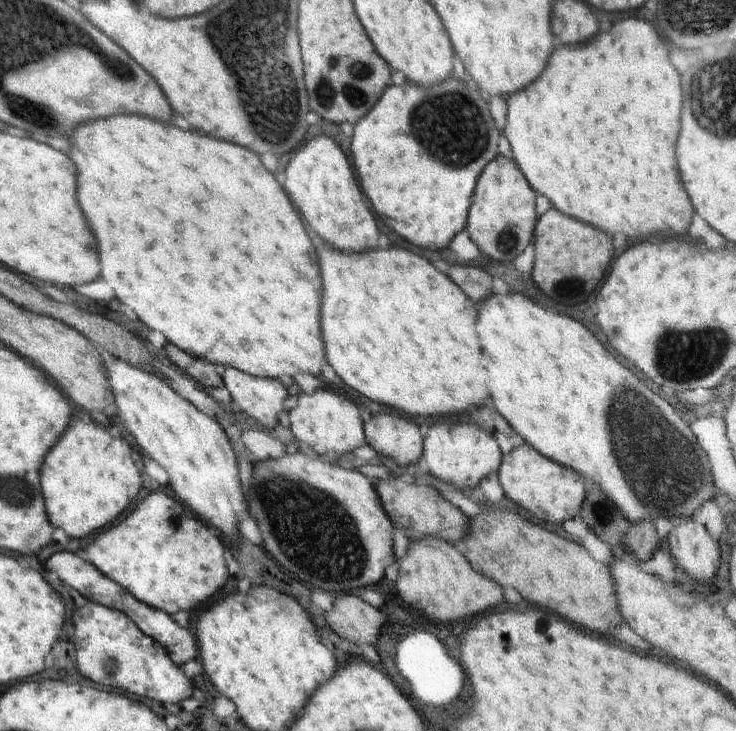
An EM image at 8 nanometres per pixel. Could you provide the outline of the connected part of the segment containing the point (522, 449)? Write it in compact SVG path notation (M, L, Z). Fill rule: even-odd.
M525 442L510 454L504 455L497 473L506 496L510 496L516 504L524 506L526 510L530 510L536 518L548 522L564 522L566 518L580 515L582 500L586 498L582 476L538 454L528 443Z

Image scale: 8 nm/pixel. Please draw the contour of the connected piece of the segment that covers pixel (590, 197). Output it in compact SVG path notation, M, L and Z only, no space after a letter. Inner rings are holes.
M622 18L610 26L610 32L598 32L598 36L594 36L594 40L588 40L588 42L576 44L576 46L558 46L550 54L550 60L548 60L546 68L542 70L542 76L532 86L526 86L524 90L508 96L504 136L508 138L512 152L514 152L514 160L520 166L522 174L526 176L528 184L536 192L548 196L560 212L580 218L580 220L604 230L606 234L624 232L632 240L640 240L646 234L682 234L690 226L692 204L690 204L690 198L682 186L680 172L676 166L676 156L674 156L674 144L676 144L678 130L680 130L680 100L682 100L682 94L680 94L678 70L670 62L670 54L668 54L664 38L646 20Z

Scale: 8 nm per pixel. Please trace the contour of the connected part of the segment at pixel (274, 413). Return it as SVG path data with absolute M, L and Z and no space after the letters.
M230 366L224 370L221 378L232 400L241 408L240 412L252 418L253 422L257 420L270 430L278 426L278 414L284 412L284 401L289 397L283 384L280 384L278 380L270 380L270 378L254 378Z

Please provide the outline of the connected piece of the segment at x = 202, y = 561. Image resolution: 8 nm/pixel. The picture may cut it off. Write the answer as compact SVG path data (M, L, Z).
M160 490L148 494L130 510L122 524L104 532L104 536L100 532L81 554L138 600L169 615L176 610L192 610L228 580L222 558L224 548L218 536L212 536L212 530L202 520L198 532L198 518Z

